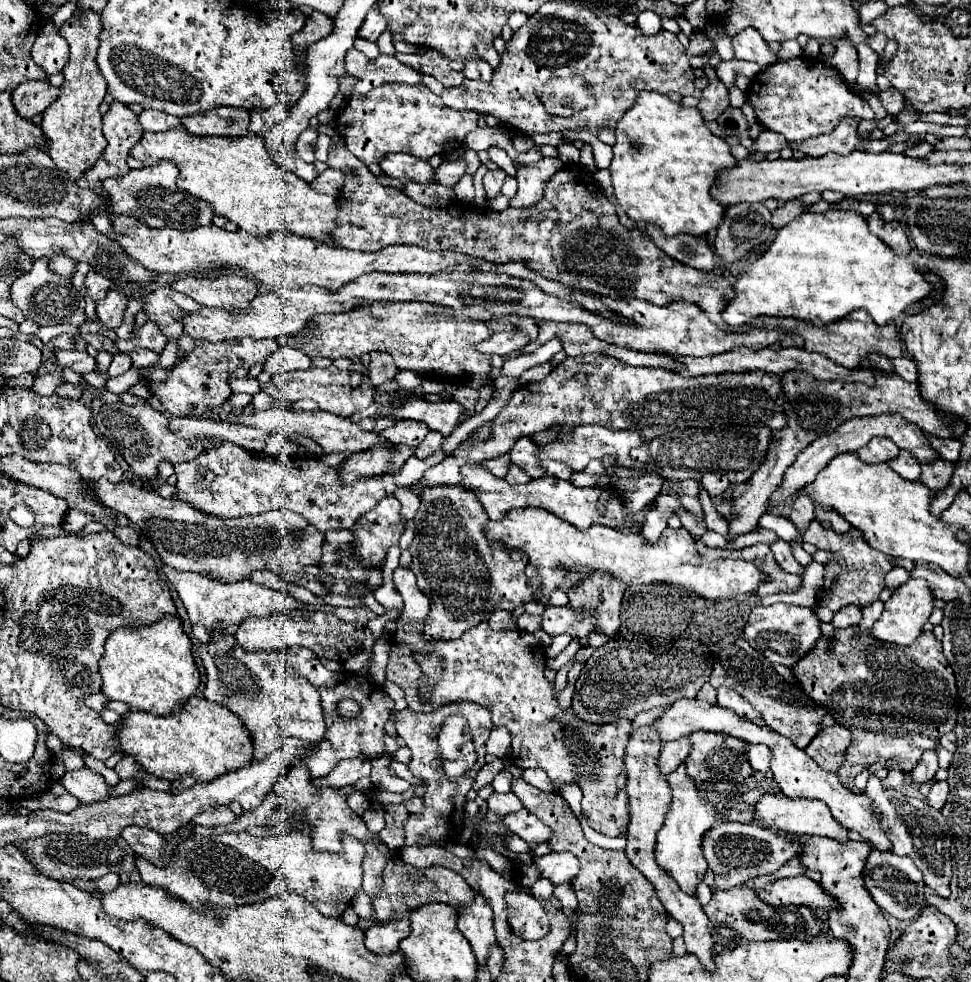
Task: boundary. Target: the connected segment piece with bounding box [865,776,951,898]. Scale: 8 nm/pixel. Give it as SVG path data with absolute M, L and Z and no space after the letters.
M869 778L865 796L873 800L875 810L879 812L879 822L883 832L889 836L893 844L893 852L899 856L911 856L917 868L923 872L925 884L929 884L939 896L947 898L949 892L949 880L951 880L951 836L949 826L943 818L943 814L935 808L931 808L921 798L909 798L901 794L899 790L883 788L879 778Z

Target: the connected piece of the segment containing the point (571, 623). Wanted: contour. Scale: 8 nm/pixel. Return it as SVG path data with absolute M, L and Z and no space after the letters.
M547 606L541 616L541 630L545 630L549 636L569 634L573 638L585 638L595 630L595 626L589 614L579 618L571 606Z

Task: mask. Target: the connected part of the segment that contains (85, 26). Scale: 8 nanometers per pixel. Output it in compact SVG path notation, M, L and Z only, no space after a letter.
M83 12L81 18L73 16L61 26L59 34L67 40L71 50L69 60L61 70L65 82L61 86L57 100L53 100L51 106L43 112L43 122L41 122L41 130L51 140L49 156L73 180L77 180L85 170L89 170L95 164L95 160L101 156L103 148L107 146L107 140L103 136L103 116L99 112L99 104L107 94L105 90L107 84L103 84L103 78L99 76L99 68L95 64L97 46L99 46L97 36L101 28L103 26L99 14L95 12Z

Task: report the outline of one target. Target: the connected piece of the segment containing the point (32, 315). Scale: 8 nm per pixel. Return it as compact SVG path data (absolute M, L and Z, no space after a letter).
M47 258L33 262L33 270L27 276L19 276L11 286L11 296L15 306L23 312L27 320L33 320L39 328L51 324L73 324L81 326L85 322L85 298L75 290L71 280L57 276L47 268Z

